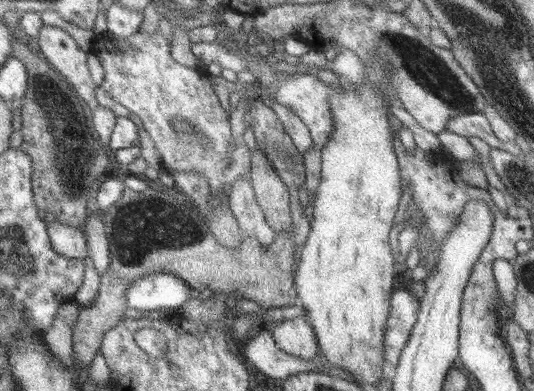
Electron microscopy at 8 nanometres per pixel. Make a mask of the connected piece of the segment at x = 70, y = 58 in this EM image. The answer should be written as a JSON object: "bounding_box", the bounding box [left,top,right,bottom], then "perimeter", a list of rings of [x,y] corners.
{"bounding_box":[37,25,98,112],"perimeter":[[[43,25],[37,39],[37,46],[52,68],[63,76],[64,80],[76,87],[78,95],[89,104],[91,112],[98,102],[95,99],[95,82],[87,70],[87,52],[83,52],[77,42],[60,27]]]}

